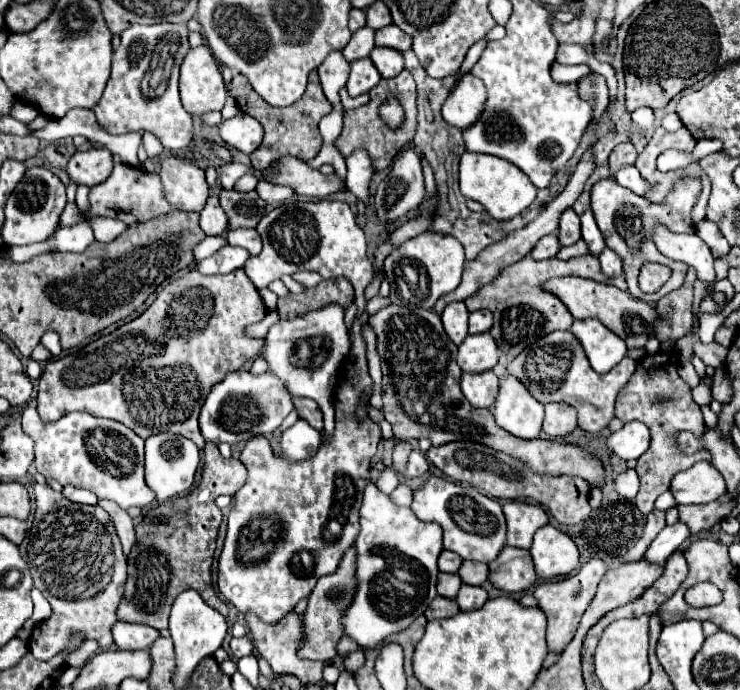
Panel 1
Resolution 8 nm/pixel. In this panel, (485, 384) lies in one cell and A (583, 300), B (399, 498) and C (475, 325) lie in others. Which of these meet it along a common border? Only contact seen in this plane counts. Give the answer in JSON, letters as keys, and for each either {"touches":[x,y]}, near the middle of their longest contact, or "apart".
{"A":"apart","B":"apart","C":"apart"}

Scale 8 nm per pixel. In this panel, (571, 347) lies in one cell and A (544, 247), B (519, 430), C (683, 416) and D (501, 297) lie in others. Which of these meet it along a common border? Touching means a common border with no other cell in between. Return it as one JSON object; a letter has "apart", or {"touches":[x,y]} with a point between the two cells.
{"A":"apart","B":{"touches":[526,387]},"C":{"touches":[620,390]},"D":{"touches":[538,340]}}

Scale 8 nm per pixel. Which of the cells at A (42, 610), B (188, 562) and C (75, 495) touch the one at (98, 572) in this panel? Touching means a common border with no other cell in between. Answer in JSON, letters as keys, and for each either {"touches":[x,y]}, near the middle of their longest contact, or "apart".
{"A":{"touches":[48,603]},"B":{"touches":[123,589]},"C":{"touches":[77,502]}}

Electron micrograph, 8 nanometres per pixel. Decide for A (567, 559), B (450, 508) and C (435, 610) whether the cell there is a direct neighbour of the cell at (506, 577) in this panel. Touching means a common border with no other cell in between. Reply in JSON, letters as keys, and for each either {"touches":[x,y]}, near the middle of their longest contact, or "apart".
{"A":{"touches":[533,563]},"B":{"touches":[497,555]},"C":"apart"}

